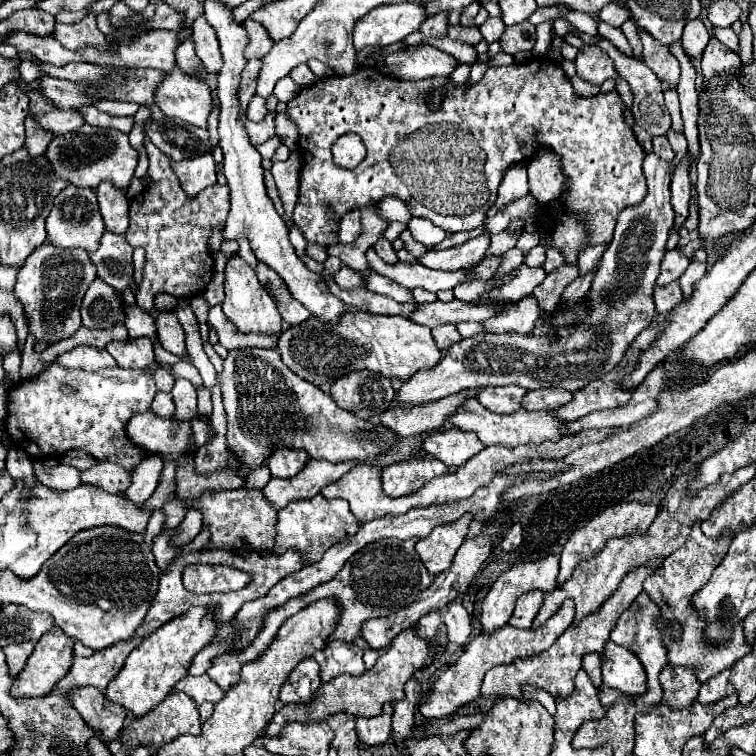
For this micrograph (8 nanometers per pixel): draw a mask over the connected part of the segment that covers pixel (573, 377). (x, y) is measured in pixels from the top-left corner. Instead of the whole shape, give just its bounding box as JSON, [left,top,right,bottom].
[394,152,674,406]

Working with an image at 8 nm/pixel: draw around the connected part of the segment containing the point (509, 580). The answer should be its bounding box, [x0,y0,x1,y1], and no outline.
[480,556,558,636]

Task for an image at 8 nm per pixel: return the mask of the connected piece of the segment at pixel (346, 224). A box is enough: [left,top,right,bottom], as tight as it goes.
[338,210,360,244]

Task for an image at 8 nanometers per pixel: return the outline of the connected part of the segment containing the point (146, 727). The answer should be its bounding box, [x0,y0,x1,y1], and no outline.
[120,692,200,752]

